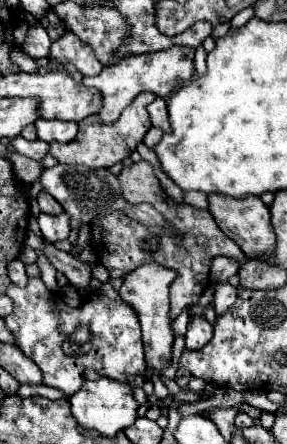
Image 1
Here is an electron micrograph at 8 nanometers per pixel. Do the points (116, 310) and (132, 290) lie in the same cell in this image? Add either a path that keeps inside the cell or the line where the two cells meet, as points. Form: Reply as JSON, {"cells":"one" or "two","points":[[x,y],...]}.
{"cells":"two","points":[[122,279],[122,286],[118,291],[118,295],[137,315],[138,325],[140,325],[142,330],[146,364]]}

